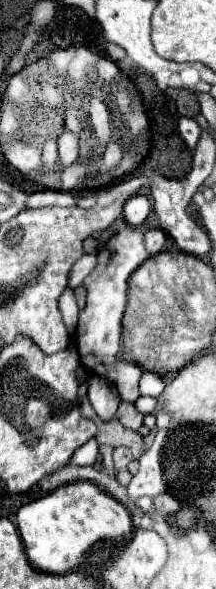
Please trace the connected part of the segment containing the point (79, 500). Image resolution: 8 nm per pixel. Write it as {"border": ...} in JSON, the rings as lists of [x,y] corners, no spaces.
{"border":[[[88,481],[62,485],[50,495],[20,507],[16,513],[16,525],[30,565],[46,573],[68,573],[78,569],[94,547],[100,543],[124,545],[132,539],[134,531],[128,509]]]}

